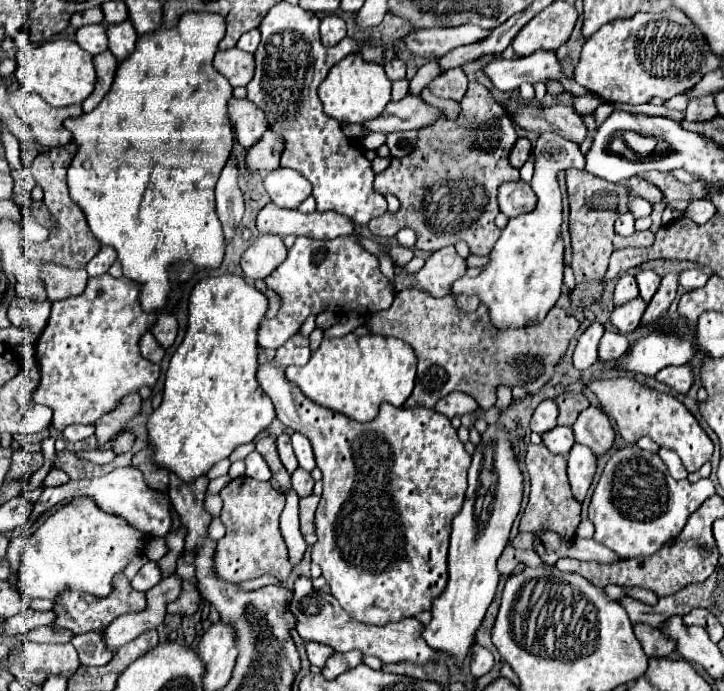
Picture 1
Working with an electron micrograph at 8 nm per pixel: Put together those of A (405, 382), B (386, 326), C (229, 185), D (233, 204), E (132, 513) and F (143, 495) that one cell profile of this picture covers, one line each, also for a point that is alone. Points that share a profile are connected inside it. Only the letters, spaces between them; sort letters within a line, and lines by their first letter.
A
B
C D
E F

